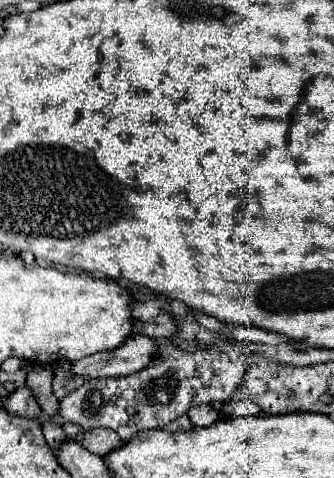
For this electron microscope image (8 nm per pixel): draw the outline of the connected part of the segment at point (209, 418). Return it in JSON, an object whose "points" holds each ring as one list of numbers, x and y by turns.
{"points":[[200,404,200,406,188,410,188,418,190,418,192,426,210,426,210,424,214,424,218,420,218,412,212,410,210,406]]}

